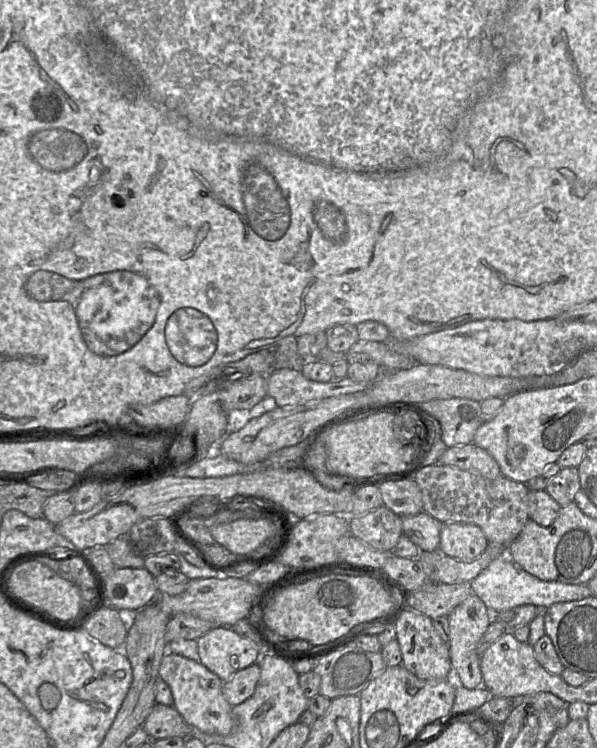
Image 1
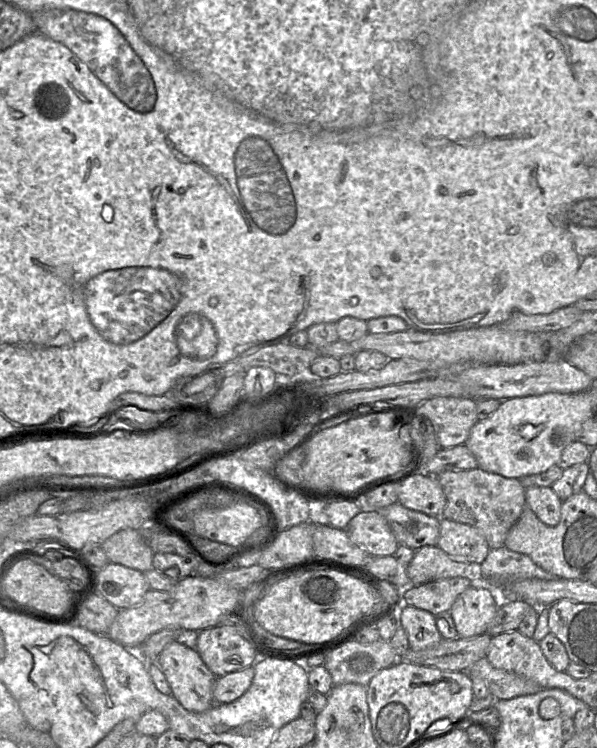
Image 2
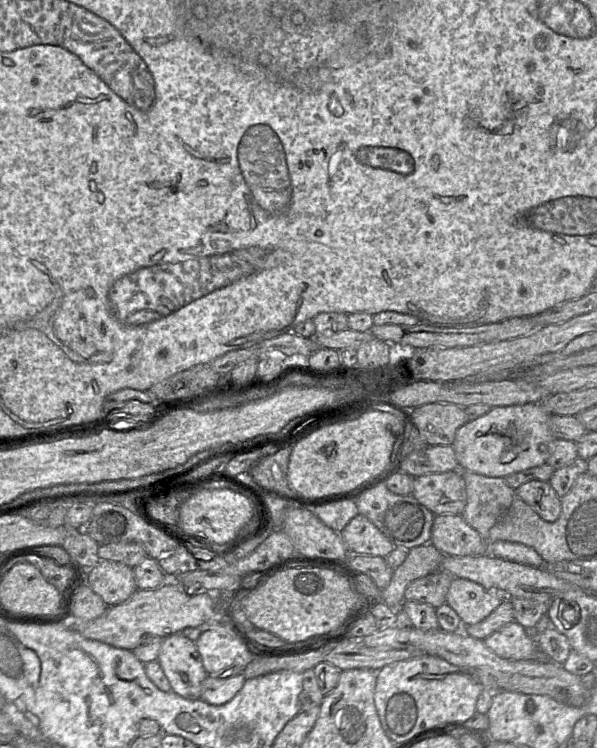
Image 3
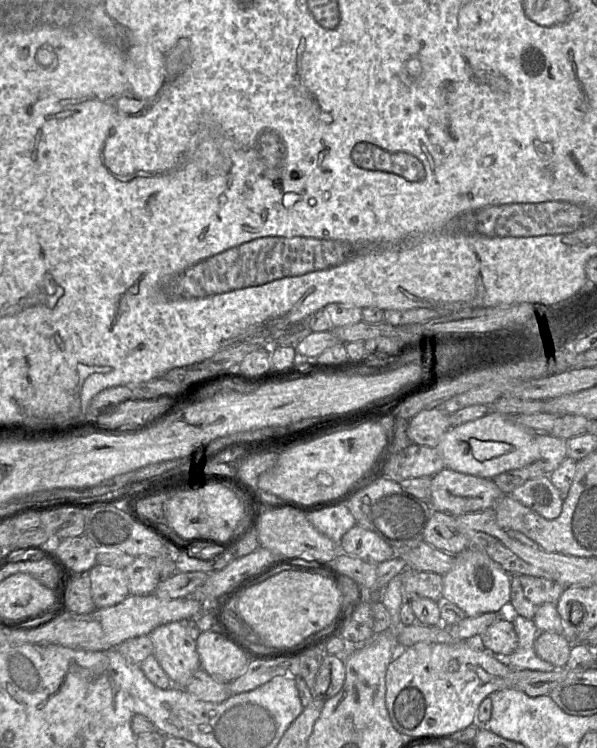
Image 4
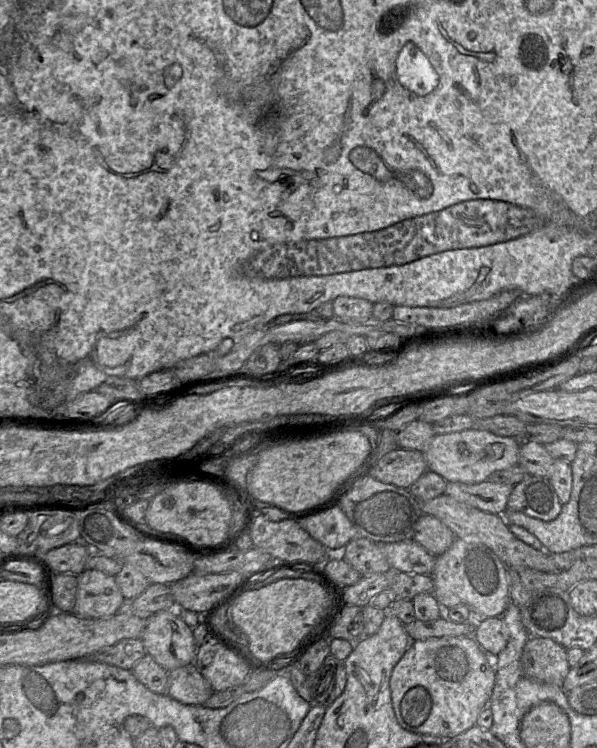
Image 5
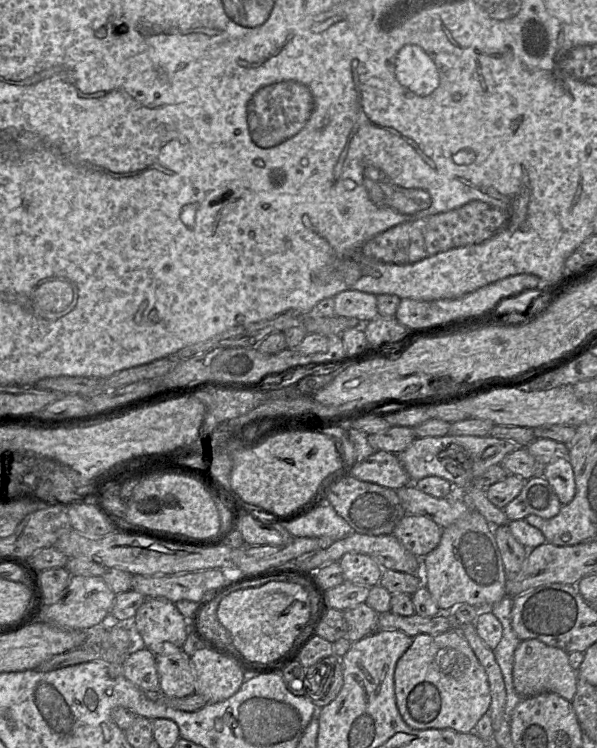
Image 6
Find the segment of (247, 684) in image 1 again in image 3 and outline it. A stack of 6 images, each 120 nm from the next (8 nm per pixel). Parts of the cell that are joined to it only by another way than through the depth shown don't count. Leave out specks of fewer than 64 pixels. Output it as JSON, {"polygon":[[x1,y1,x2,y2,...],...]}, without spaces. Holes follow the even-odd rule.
{"polygon":[[243,673,232,676,210,676,201,684,200,699,211,705,223,705,230,701,243,687]]}

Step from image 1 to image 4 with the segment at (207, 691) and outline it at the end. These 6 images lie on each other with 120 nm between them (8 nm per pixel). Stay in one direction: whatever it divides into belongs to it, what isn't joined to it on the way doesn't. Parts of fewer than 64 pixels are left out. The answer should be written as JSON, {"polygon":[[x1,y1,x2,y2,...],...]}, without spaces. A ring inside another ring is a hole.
{"polygon":[[170,622,155,628,149,634,153,646,153,656,168,675,173,687,184,688,190,677,200,668,200,658,196,640,188,633,184,622]]}

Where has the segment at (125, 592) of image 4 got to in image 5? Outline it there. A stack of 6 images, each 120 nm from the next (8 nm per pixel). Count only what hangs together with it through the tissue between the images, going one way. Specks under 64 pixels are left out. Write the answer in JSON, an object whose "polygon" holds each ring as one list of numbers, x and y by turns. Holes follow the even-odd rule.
{"polygon":[[85,569,78,576,73,614,85,619,109,618,126,605,115,576]]}

